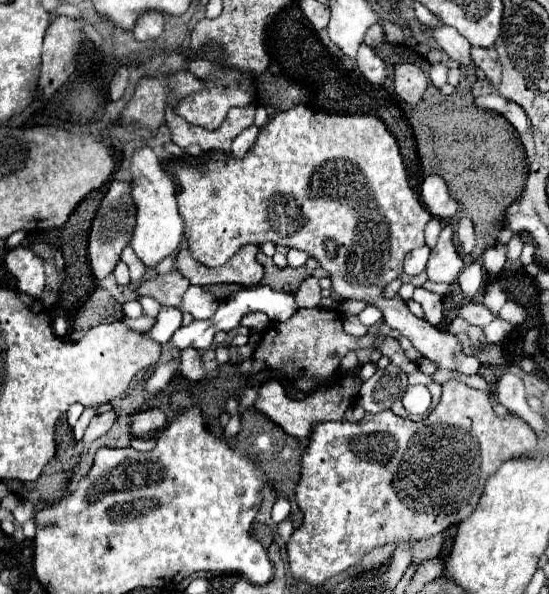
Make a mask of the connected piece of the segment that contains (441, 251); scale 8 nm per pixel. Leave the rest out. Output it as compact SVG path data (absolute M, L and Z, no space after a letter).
M445 225L435 249L431 249L431 257L427 263L427 275L435 283L453 283L463 271L465 261L457 251L453 241L453 227Z

